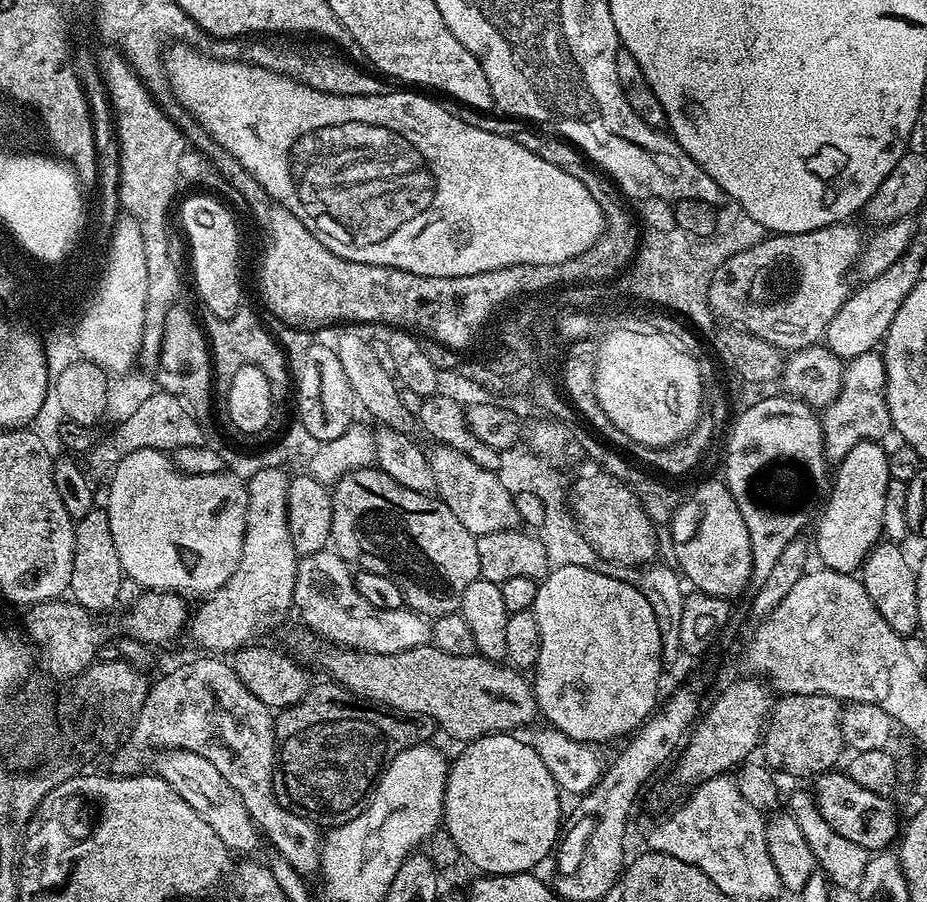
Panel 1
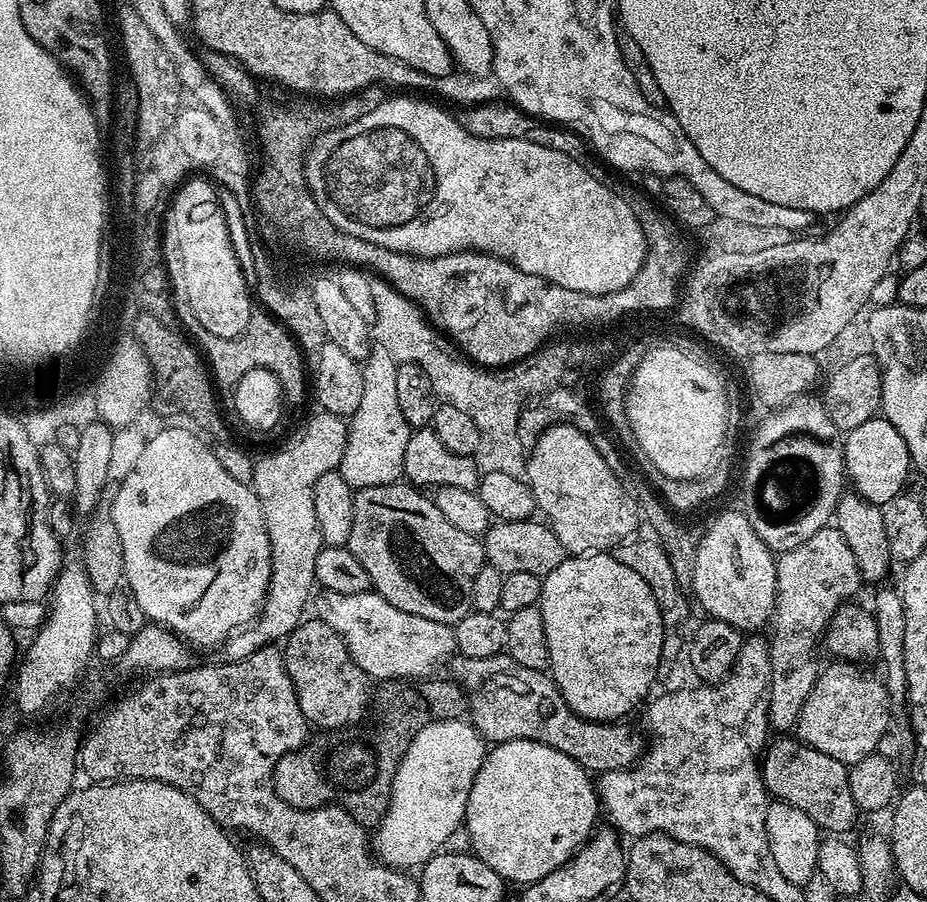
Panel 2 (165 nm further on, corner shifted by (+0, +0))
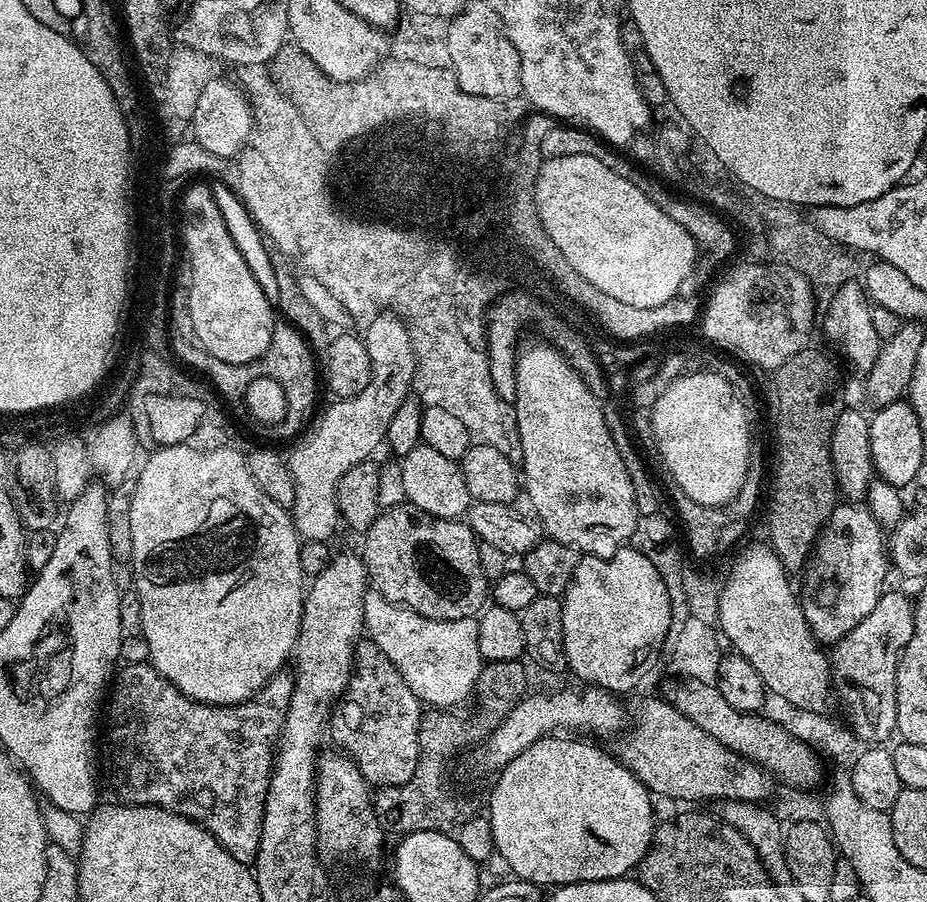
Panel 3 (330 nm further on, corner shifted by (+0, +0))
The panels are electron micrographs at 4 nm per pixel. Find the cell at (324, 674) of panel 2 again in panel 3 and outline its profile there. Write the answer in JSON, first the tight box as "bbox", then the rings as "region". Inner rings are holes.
{"bbox":[330,638,422,789],"region":[[[361,638],[356,642],[356,663],[352,670],[352,677],[348,683],[342,699],[335,705],[330,721],[330,736],[337,740],[339,747],[360,767],[361,774],[366,777],[369,785],[377,789],[389,788],[410,782],[420,767],[420,717],[422,715],[422,702],[406,686],[402,674],[374,646],[374,642]]]}

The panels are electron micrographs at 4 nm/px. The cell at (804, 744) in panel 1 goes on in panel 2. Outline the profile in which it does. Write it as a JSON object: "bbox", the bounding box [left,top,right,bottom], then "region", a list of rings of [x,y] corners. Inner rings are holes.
{"bbox":[794,662,894,766],"region":[[[832,662],[828,669],[821,671],[814,682],[814,690],[810,690],[810,698],[806,698],[806,706],[802,706],[802,714],[798,718],[794,732],[802,744],[808,744],[814,750],[836,758],[838,762],[851,766],[862,762],[871,752],[876,751],[882,736],[890,731],[890,723],[894,707],[888,700],[887,687],[883,679],[867,676],[861,665],[856,662]]]}

